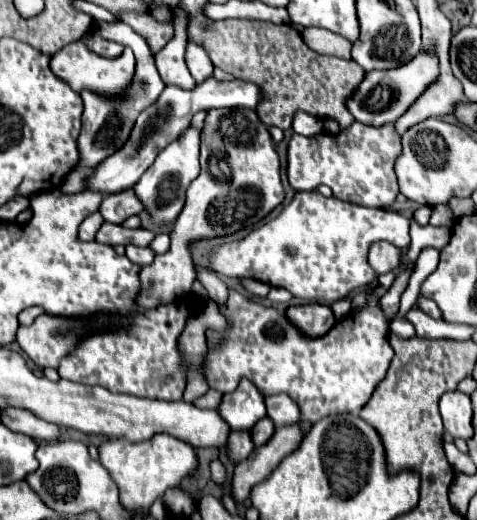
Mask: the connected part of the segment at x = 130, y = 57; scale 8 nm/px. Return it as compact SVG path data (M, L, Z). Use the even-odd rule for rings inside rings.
M71 43L71 45L65 45L59 53L55 53L55 57L51 57L51 71L59 79L63 79L75 93L91 91L105 99L123 99L127 95L129 85L133 83L133 77L135 77L133 61L135 61L135 55L129 47L123 51L121 57L105 59L101 55L91 53L83 43Z

